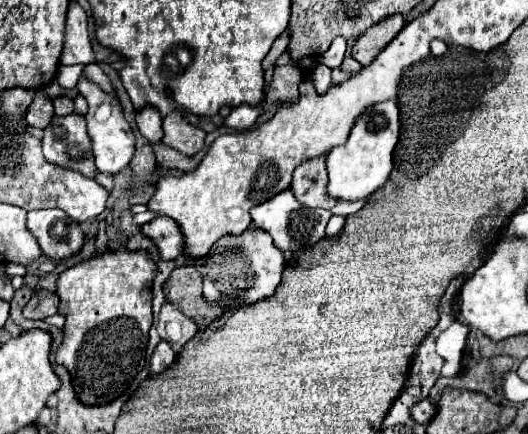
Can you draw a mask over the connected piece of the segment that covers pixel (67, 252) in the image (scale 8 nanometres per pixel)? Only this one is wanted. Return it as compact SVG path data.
M60 208L30 210L26 224L42 254L52 260L68 258L76 254L84 244L84 234L78 222L70 220Z

